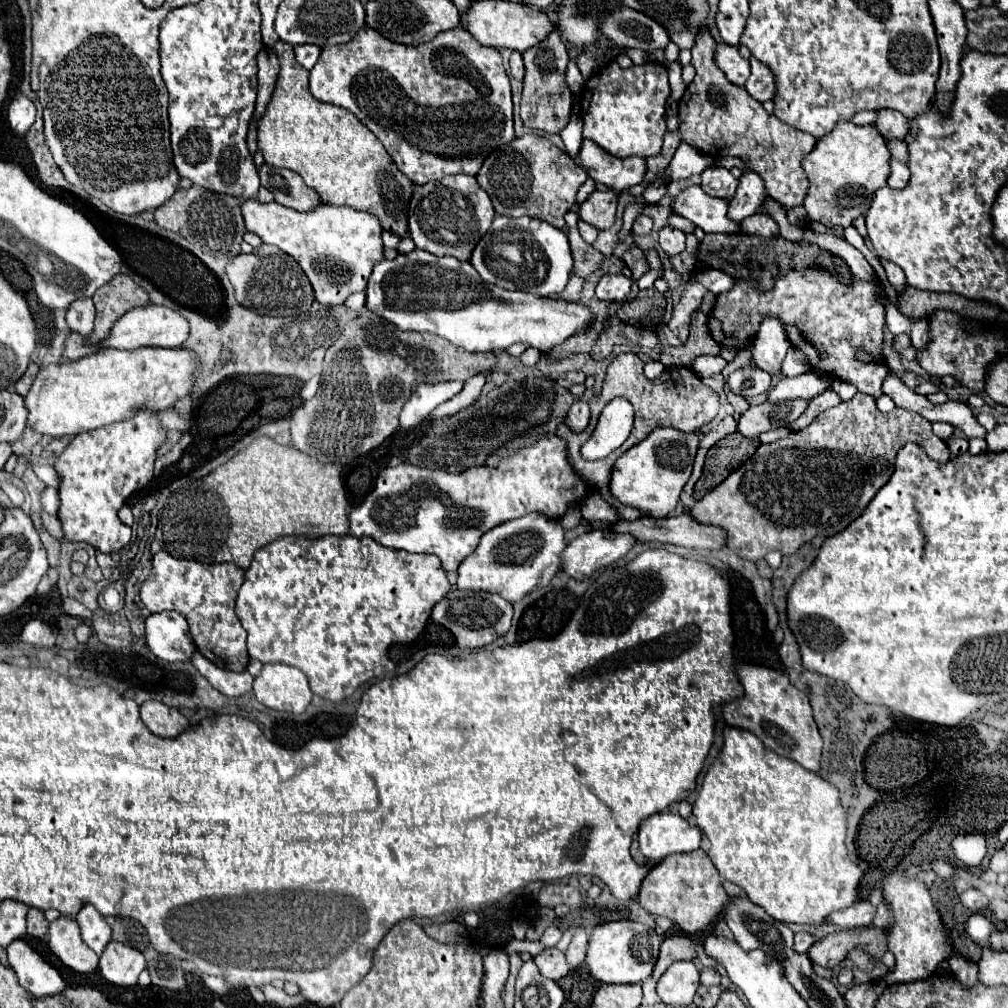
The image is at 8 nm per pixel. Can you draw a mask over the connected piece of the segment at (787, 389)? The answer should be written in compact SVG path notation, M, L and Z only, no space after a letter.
M807 371L793 379L783 377L769 393L769 401L791 401L791 399L813 399L831 389L831 381Z

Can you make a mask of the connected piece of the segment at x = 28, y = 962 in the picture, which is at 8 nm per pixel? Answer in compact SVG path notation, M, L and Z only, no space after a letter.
M23 938L15 939L7 947L9 965L15 971L19 985L33 997L55 995L65 989L65 981L59 971L43 961L43 957L31 949L31 945Z

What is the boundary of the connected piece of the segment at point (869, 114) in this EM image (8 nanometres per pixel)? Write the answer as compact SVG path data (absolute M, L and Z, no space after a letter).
M862 111L855 114L852 119L850 120L852 123L856 125L866 125L866 124L873 124L877 119L877 112L876 111Z

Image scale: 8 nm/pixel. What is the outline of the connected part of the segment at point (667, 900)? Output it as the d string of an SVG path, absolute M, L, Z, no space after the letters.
M703 849L667 855L647 873L639 891L639 905L645 911L669 917L691 935L707 931L707 927L717 921L719 913L727 905L727 899L729 895L723 889L723 879Z

